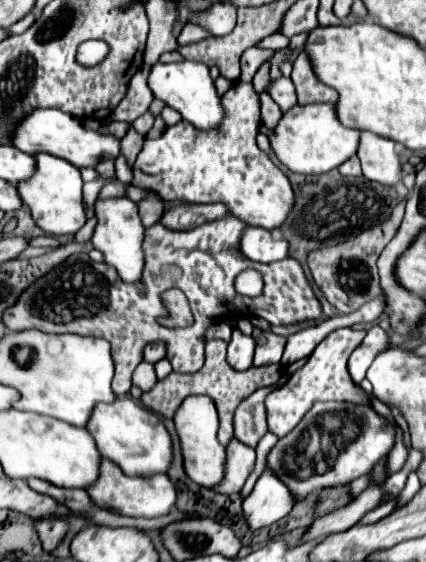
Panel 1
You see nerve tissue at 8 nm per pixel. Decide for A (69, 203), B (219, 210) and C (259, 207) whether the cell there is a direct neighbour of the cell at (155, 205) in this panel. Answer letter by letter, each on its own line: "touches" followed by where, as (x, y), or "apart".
A: apart
B: touches (163, 213)
C: touches (156, 192)

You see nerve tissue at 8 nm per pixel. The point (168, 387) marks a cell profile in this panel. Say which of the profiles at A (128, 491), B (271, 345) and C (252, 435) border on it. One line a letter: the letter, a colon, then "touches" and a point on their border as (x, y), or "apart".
A: apart
B: touches (266, 365)
C: touches (245, 399)

